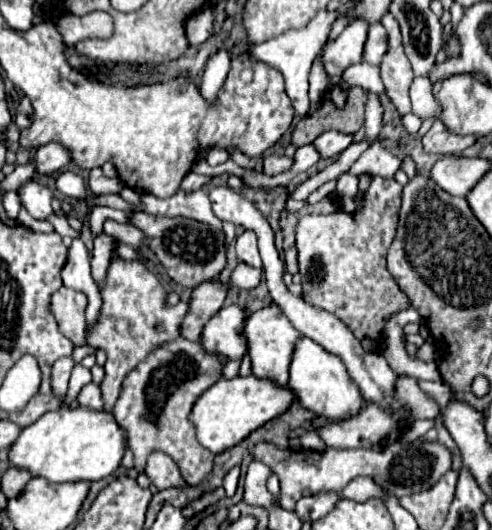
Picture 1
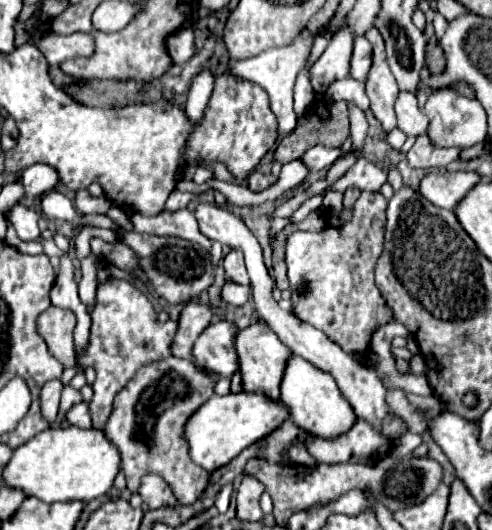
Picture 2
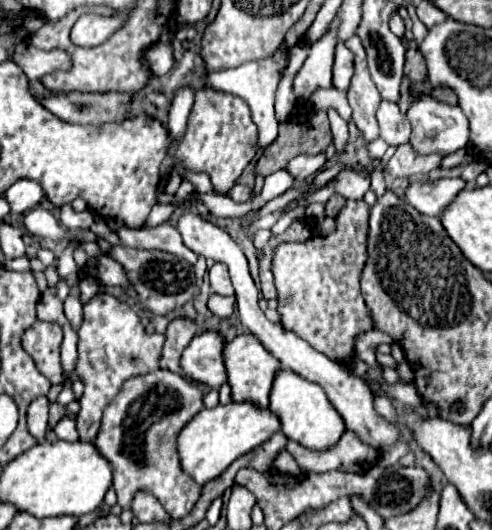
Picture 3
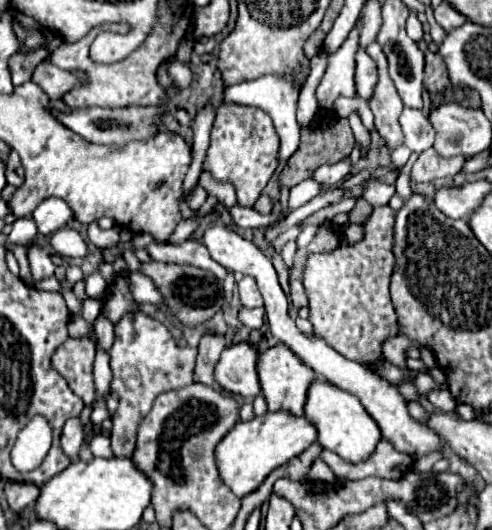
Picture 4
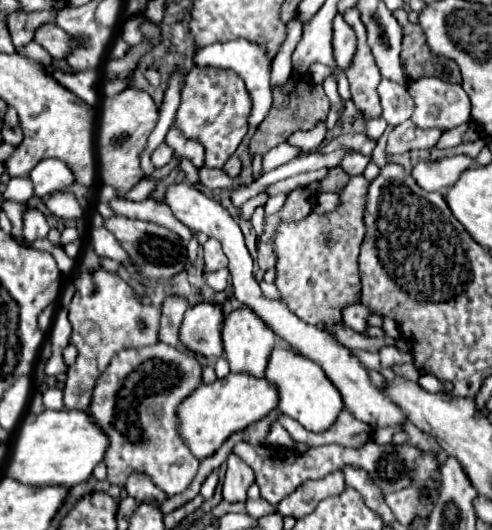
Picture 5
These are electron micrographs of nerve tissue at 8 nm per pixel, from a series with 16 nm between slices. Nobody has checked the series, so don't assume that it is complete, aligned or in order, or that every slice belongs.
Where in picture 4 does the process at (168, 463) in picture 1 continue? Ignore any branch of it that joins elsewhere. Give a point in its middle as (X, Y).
(184, 526)

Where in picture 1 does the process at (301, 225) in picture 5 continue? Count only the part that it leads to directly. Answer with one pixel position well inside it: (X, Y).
(342, 258)

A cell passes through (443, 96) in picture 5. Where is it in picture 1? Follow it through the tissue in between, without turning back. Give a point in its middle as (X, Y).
(469, 107)

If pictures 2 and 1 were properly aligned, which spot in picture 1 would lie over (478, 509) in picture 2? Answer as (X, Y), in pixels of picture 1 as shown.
(486, 496)

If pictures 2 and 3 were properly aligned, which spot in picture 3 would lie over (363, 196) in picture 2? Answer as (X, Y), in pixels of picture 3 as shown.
(346, 205)

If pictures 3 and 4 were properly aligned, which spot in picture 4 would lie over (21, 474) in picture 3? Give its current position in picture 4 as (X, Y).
(58, 494)

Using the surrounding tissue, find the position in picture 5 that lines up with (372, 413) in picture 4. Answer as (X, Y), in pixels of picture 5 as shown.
(333, 381)

